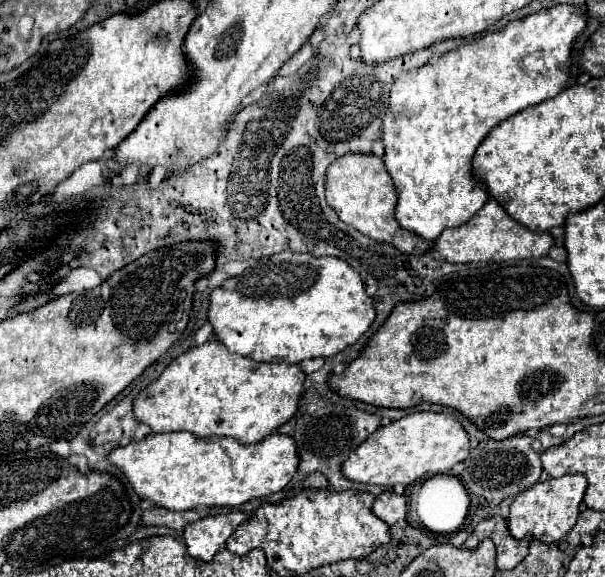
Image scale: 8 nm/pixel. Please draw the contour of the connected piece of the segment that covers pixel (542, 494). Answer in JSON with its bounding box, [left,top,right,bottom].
[509,474,587,544]

